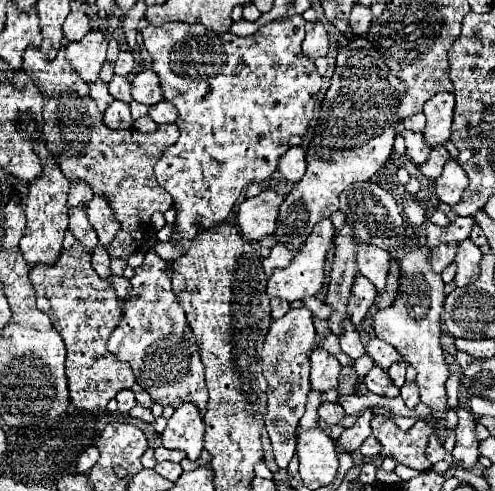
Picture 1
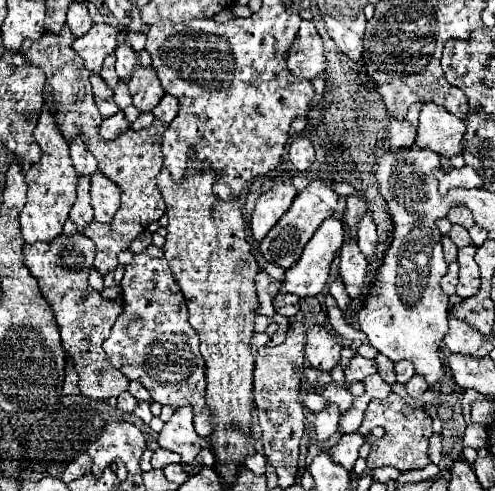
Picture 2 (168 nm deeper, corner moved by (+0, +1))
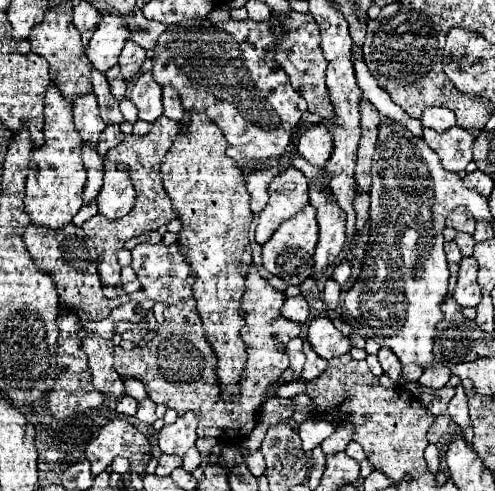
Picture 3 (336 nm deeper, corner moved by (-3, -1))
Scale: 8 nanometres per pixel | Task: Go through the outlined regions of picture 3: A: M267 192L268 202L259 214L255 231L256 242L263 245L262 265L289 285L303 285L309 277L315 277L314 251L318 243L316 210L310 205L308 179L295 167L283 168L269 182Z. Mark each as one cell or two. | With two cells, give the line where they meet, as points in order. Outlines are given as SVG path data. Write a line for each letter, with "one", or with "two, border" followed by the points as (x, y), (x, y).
A: two, border (309, 205), (307, 204), (285, 220), (262, 244)

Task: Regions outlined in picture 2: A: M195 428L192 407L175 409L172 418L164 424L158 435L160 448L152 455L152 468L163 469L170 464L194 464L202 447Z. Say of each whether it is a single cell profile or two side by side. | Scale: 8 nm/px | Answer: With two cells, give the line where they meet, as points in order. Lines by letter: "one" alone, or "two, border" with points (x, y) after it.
A: two, border (160, 448), (176, 452), (180, 457), (181, 463)

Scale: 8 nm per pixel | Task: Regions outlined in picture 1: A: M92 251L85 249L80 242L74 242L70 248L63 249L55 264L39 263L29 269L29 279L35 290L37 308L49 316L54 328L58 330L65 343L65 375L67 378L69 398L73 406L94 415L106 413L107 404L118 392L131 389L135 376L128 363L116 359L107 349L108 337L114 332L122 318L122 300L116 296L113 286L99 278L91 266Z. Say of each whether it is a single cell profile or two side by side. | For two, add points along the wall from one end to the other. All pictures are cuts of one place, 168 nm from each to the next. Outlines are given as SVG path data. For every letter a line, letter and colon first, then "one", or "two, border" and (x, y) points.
A: one

